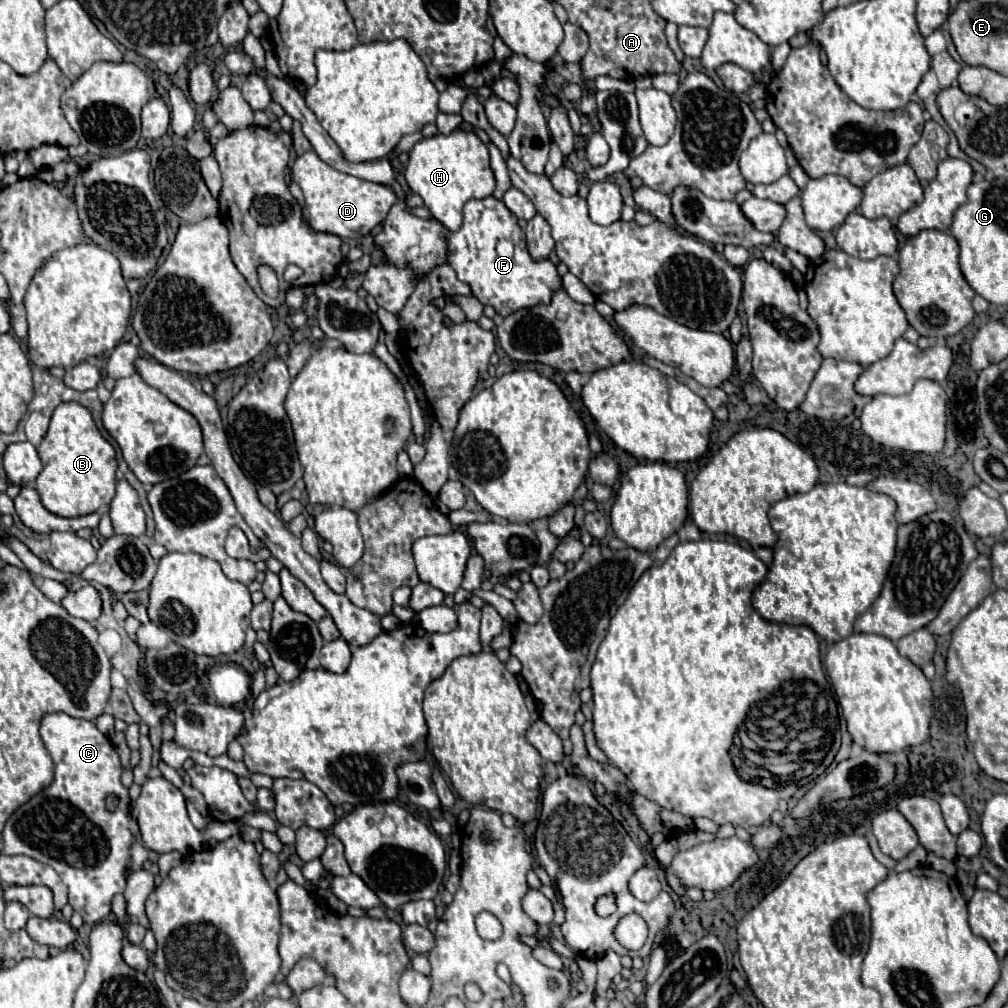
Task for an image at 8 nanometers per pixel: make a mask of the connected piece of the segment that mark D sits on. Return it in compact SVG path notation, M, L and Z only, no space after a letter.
M307 151L305 155L295 159L293 165L293 181L301 187L305 195L305 205L309 211L309 225L315 231L335 233L345 241L353 241L361 235L367 235L377 223L381 223L389 209L399 201L395 191L389 185L371 183L347 173L341 173L321 161L315 151Z

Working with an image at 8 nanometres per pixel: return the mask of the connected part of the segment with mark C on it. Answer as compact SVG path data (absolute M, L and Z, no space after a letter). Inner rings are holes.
M65 713L45 715L41 721L41 739L53 757L55 779L53 783L31 801L21 805L5 823L3 829L3 853L5 855L29 855L41 863L51 865L69 887L69 905L81 913L83 921L95 925L111 913L111 899L125 889L123 869L131 865L133 871L141 869L147 861L147 849L135 839L135 823L127 815L129 795L121 785L121 763L111 741L99 733L91 721L73 719ZM107 795L115 795L119 805L115 811L107 809Z

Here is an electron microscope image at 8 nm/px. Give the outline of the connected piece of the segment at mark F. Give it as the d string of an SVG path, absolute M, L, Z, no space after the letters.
M495 197L471 199L463 207L463 225L459 231L447 237L449 241L449 265L457 277L469 283L473 295L483 305L493 305L503 317L523 309L549 303L553 291L561 287L561 277L551 261L537 263L527 253L525 233L517 225L517 217Z

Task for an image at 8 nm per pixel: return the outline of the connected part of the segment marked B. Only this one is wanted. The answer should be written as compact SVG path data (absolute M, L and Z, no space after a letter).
M61 403L53 411L47 435L37 451L43 461L37 491L49 511L61 517L81 517L111 503L117 483L115 449L99 433L87 407L81 407L81 403Z

